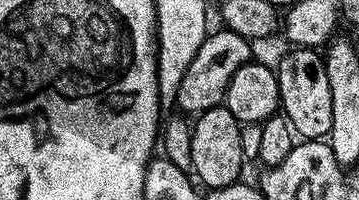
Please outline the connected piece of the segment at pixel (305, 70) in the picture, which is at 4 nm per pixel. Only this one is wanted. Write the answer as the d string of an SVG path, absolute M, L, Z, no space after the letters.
M295 47L277 65L279 104L292 130L303 139L326 138L333 127L333 102L329 92L329 75L325 75L324 54L311 47Z

